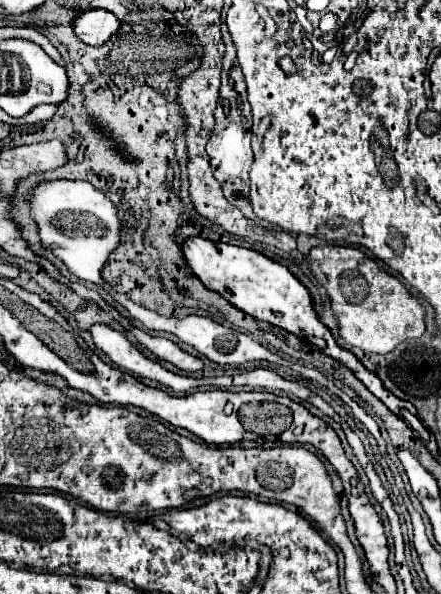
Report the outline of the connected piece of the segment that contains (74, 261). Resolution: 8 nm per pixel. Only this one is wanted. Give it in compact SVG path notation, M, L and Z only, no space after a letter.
M43 182L35 188L31 210L37 220L43 246L59 256L79 280L97 284L97 274L101 274L109 254L115 252L121 242L121 218L105 192L97 190L89 182Z

